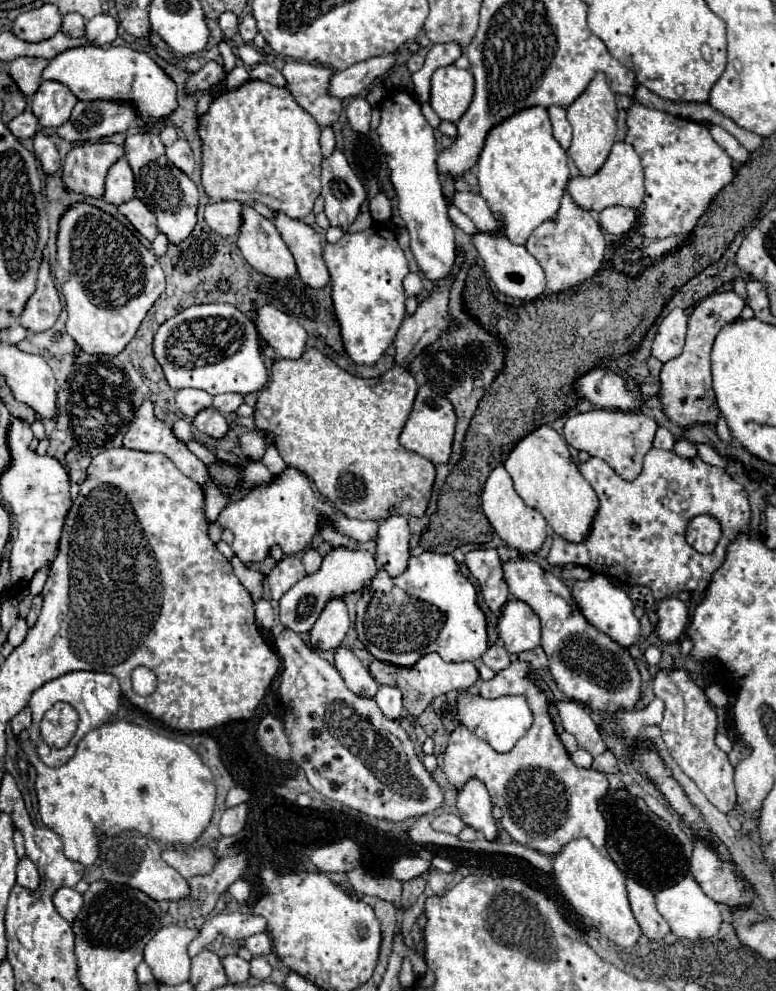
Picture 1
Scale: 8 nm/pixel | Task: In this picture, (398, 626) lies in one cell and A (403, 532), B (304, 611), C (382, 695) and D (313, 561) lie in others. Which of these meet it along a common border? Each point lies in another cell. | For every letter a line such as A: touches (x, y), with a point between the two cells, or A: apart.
A: touches (394, 574)
B: touches (368, 579)
C: apart
D: apart

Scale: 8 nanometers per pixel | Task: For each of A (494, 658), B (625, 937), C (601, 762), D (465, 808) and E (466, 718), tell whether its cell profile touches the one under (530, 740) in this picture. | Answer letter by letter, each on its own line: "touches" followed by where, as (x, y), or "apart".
A: touches (504, 667)
B: touches (579, 837)
C: touches (599, 770)
D: touches (483, 783)
E: touches (518, 739)

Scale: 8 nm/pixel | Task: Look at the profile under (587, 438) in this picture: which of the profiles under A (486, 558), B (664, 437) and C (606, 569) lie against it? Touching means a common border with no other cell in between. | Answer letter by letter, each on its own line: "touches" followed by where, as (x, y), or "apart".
A: apart
B: touches (654, 436)
C: touches (617, 473)

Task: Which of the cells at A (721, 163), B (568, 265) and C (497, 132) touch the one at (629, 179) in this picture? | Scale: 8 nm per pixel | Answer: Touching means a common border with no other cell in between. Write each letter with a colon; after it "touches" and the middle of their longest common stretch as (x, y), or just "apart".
A: touches (642, 169)
B: touches (574, 203)
C: touches (566, 185)

